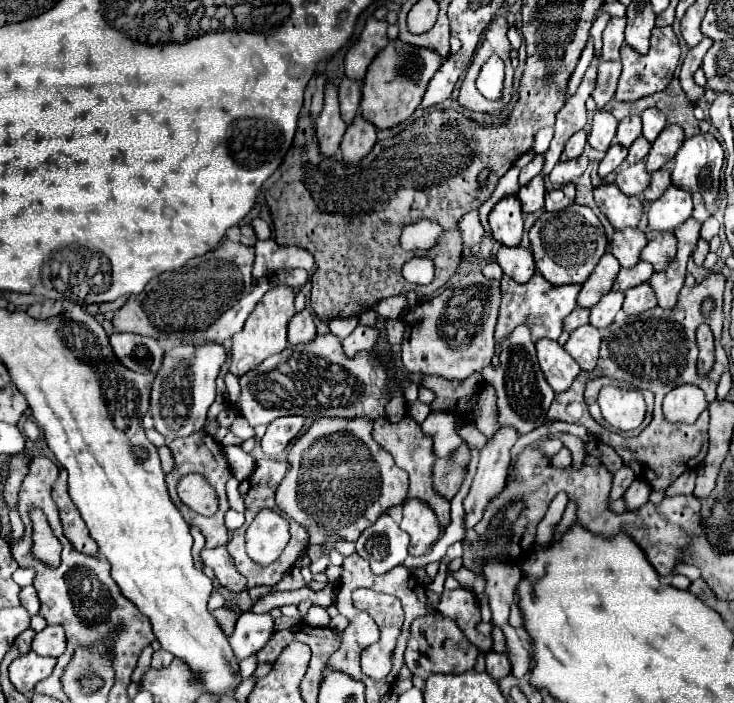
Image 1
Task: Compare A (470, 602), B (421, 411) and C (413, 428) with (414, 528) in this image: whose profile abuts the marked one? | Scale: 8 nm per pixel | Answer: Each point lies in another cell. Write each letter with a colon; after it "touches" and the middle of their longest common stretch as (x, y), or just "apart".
A: apart
B: apart
C: touches (430, 509)

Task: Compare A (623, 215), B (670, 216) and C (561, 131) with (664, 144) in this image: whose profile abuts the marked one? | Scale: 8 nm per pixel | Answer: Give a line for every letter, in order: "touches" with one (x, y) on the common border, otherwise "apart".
A: apart
B: apart
C: apart

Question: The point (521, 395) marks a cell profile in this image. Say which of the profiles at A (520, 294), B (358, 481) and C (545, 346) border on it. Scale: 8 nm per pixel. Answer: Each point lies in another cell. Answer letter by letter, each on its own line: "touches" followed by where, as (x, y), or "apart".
A: touches (528, 327)
B: apart
C: touches (542, 370)

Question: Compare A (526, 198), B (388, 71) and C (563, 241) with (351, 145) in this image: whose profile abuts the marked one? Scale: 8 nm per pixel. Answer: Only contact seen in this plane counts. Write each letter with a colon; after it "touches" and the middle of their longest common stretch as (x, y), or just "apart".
A: apart
B: touches (367, 120)
C: apart

